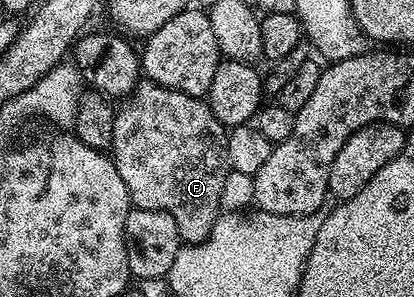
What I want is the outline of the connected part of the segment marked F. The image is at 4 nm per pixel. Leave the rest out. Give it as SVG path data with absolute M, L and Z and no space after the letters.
M148 81L138 82L133 94L120 107L113 117L111 158L127 185L130 204L139 211L171 213L182 240L186 244L199 243L219 218L221 190L227 174L227 128L218 121L204 98Z

